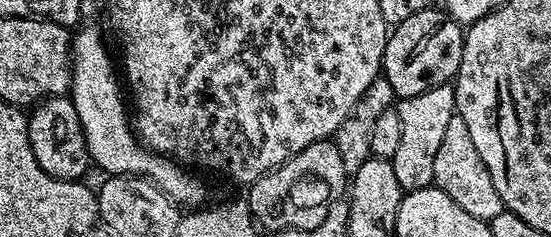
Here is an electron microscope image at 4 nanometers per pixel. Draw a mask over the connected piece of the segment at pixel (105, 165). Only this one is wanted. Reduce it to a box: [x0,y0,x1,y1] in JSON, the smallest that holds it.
[69,24,207,207]

